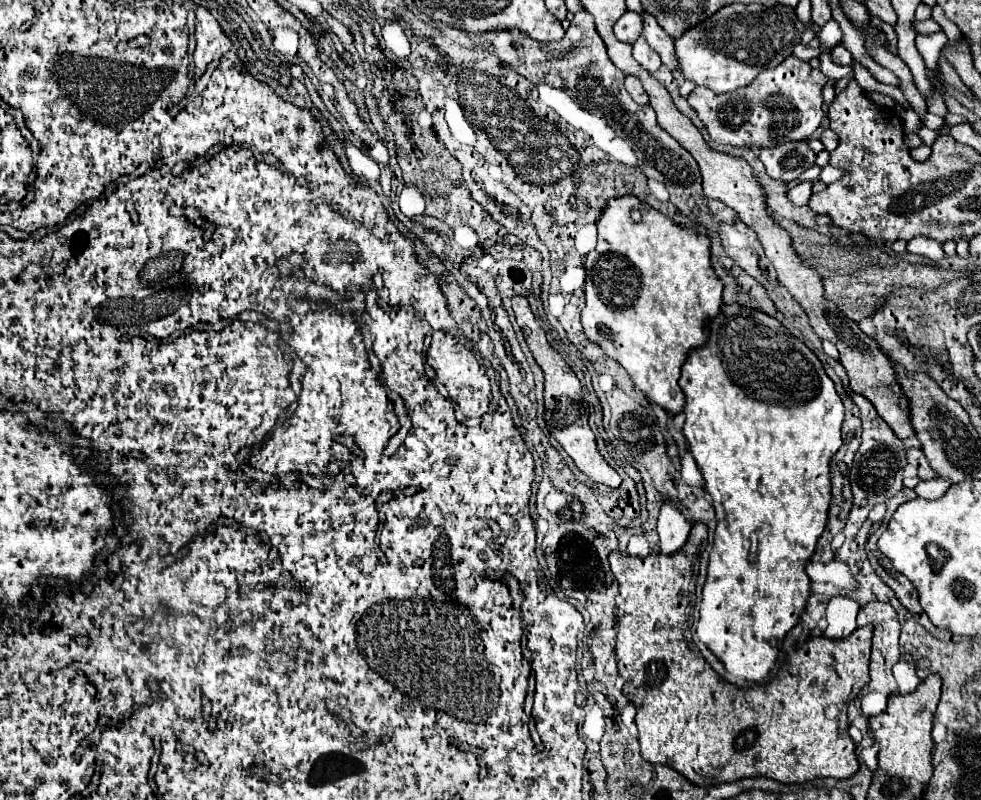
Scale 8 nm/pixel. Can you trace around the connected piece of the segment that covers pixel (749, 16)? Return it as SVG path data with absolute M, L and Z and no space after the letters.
M729 4L675 40L675 50L681 74L687 80L723 94L747 86L763 68L775 68L781 64L781 60L793 54L803 32L805 24L797 18L795 8Z

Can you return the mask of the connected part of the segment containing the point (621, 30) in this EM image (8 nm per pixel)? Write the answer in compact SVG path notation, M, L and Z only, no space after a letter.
M627 10L615 24L615 36L623 42L629 42L629 44L633 44L639 38L641 30L643 30L641 16L631 10Z

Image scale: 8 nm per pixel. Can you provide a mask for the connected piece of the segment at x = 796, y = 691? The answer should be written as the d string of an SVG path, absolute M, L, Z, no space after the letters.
M697 522L693 524L693 530L689 534L689 540L685 542L685 546L681 550L677 550L675 554L663 556L663 554L649 554L645 558L637 558L637 556L629 556L629 554L621 554L621 552L611 552L609 554L609 562L611 562L611 570L619 582L619 592L623 602L619 604L617 612L619 612L619 632L617 632L617 668L619 668L619 676L623 678L623 690L627 692L629 700L635 704L637 708L637 716L635 716L635 724L639 728L639 742L641 742L641 756L643 760L651 762L651 764L665 764L675 768L677 772L685 774L693 784L719 784L719 782L733 782L733 780L741 780L741 778L749 778L749 776L769 776L773 780L779 782L805 782L805 780L813 780L817 776L825 778L849 778L851 774L855 774L859 770L859 762L855 756L855 742L849 736L849 722L839 722L839 716L845 716L845 708L843 704L849 702L851 698L859 696L861 688L869 682L869 652L871 652L871 634L873 634L873 626L861 626L857 630L853 630L847 638L839 638L839 640L831 640L825 634L819 636L811 636L807 638L807 642L797 648L779 668L779 674L775 676L775 680L767 682L767 684L759 684L753 688L737 688L735 684L725 682L723 678L719 678L719 674L715 670L711 670L711 666L707 664L707 660L703 656L699 656L699 648L691 646L693 644L693 634L691 634L691 624L693 624L693 590L691 590L691 580L693 580L693 568L699 564L699 554L703 552L707 542L707 526Z

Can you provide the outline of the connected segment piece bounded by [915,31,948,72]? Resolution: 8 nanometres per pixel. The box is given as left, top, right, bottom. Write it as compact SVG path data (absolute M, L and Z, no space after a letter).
M943 31L930 35L918 34L915 38L916 47L921 54L928 69L937 72L939 70L938 60L941 50L947 43L947 36Z

